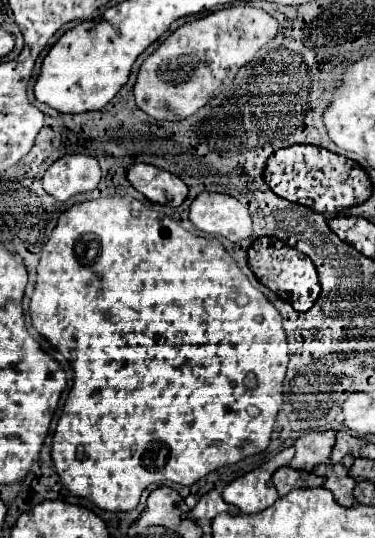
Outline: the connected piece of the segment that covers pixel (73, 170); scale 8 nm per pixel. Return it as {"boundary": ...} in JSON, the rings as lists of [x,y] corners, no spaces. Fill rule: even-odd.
{"boundary":[[[69,154],[49,166],[43,176],[43,188],[55,200],[65,202],[75,194],[95,190],[101,180],[99,162],[87,154]]]}

